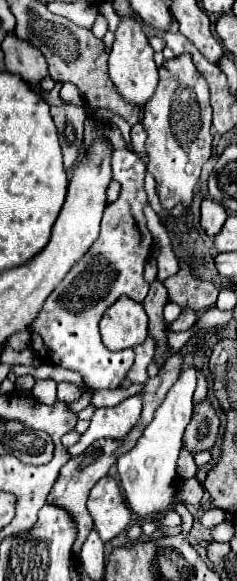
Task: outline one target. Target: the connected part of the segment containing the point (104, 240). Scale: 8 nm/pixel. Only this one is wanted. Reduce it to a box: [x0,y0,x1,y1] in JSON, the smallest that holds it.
[31,149,153,389]

